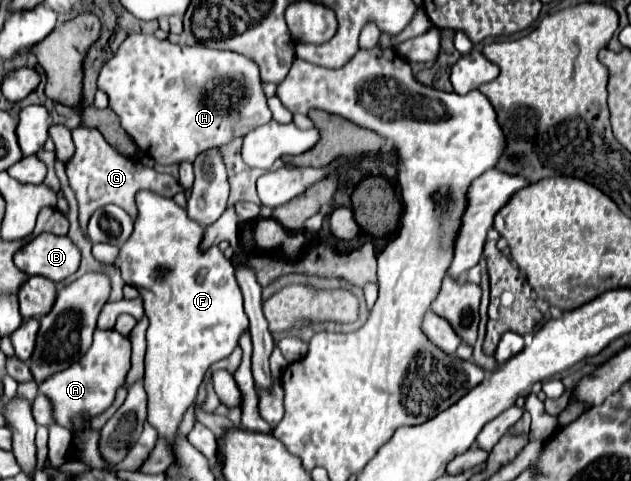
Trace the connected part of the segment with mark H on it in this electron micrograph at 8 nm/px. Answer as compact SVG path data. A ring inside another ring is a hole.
M131 34L117 54L103 66L97 84L99 90L107 92L109 106L121 118L125 132L133 138L139 150L151 156L157 164L193 162L199 152L223 148L233 138L241 138L245 132L271 120L257 64L247 56L229 50L179 46L169 40L157 40L149 34Z

